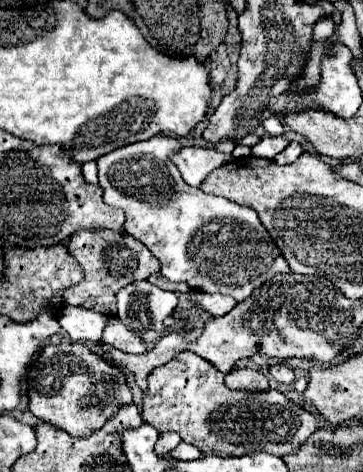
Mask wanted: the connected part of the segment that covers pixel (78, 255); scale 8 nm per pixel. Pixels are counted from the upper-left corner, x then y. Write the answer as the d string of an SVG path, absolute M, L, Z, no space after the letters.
M79 231L79 233L75 233L75 237L69 239L67 249L73 255L73 259L81 265L81 269L85 271L85 279L79 285L65 289L65 293L63 293L65 303L93 309L103 315L115 313L115 309L117 309L115 293L121 287L135 283L135 281L149 279L149 275L159 271L159 261L155 261L153 253L141 241L135 241L135 237L131 237L131 235Z

